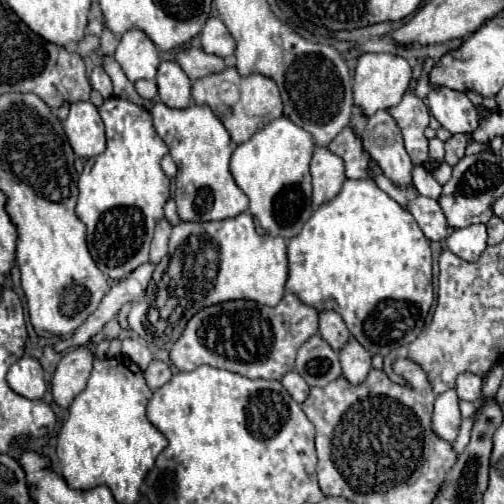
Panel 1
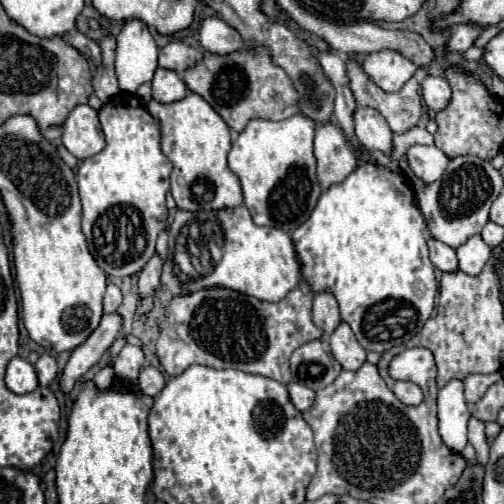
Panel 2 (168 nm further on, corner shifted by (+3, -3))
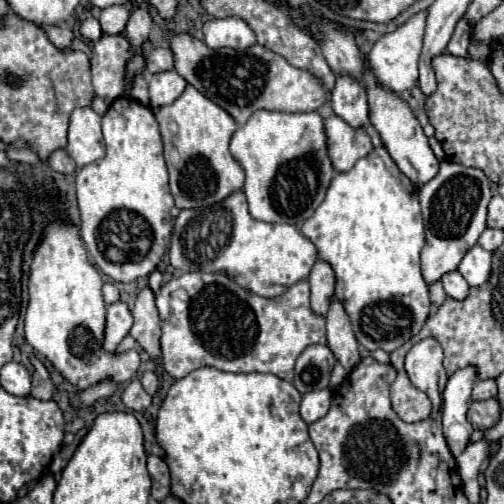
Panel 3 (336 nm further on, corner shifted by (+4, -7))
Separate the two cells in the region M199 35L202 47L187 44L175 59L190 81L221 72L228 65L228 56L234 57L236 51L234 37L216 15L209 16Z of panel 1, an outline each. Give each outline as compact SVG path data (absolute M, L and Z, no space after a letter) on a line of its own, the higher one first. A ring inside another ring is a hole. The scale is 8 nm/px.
M209 16L199 35L203 52L215 54L225 60L229 59L228 56L234 57L236 51L234 37L218 16Z
M189 44L183 46L175 60L190 81L221 72L228 65L227 60L222 57L203 52L202 48L196 48Z

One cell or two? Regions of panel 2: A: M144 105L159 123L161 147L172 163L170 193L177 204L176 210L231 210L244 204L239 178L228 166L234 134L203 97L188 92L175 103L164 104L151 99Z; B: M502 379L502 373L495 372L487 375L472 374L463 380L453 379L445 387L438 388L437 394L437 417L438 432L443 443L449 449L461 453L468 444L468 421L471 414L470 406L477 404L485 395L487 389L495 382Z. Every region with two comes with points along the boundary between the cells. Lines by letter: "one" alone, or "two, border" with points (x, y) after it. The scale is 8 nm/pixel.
A: one
B: two, border (463, 380), (464, 400), (470, 405)

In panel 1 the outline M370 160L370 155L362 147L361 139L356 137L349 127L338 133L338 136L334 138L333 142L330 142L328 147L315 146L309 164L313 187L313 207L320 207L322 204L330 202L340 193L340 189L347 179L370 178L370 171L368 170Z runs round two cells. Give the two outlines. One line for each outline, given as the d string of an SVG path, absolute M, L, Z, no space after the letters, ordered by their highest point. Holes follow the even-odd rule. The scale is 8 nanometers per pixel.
M344 128L327 148L344 160L347 179L371 177L368 170L371 157L365 152L361 139L355 136L351 128Z
M315 146L309 169L313 187L312 205L320 207L340 193L347 180L344 160L325 146Z

